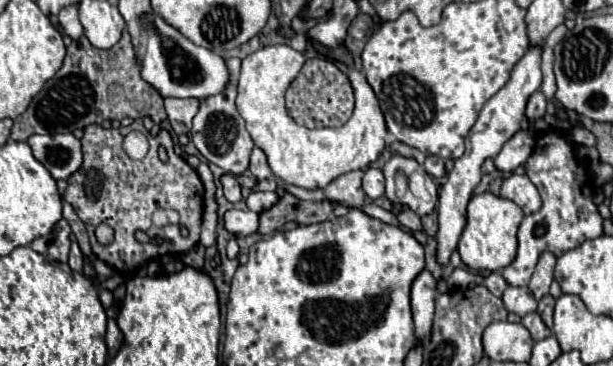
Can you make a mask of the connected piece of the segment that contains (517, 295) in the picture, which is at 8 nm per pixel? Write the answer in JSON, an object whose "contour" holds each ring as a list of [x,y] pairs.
{"contour":[[[509,286],[503,294],[503,304],[509,312],[515,312],[519,316],[525,316],[529,312],[537,310],[537,300],[531,298],[531,290],[529,288],[515,288]]]}

